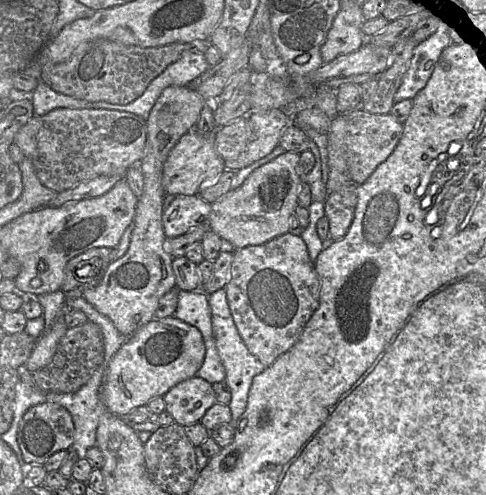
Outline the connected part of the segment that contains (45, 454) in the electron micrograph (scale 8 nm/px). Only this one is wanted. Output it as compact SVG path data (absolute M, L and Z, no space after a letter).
M46 402L32 406L25 412L18 426L17 441L27 464L43 465L54 453L72 448L74 434L70 413L58 404Z

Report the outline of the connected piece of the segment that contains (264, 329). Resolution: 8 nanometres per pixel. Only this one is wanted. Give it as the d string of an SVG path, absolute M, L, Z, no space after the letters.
M291 233L233 252L230 280L224 287L227 302L243 342L265 366L296 344L318 307L320 281L314 265L306 243Z

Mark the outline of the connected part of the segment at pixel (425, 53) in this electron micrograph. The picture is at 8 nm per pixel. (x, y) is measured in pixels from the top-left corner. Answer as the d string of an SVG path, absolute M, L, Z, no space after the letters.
M443 20L443 24L426 40L417 44L401 85L394 95L394 103L413 99L431 77L442 51L452 44L449 26L454 20Z

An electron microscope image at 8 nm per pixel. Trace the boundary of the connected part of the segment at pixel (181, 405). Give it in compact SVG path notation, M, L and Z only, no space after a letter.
M198 376L178 383L163 398L165 411L183 426L199 423L206 411L217 403L213 385Z

